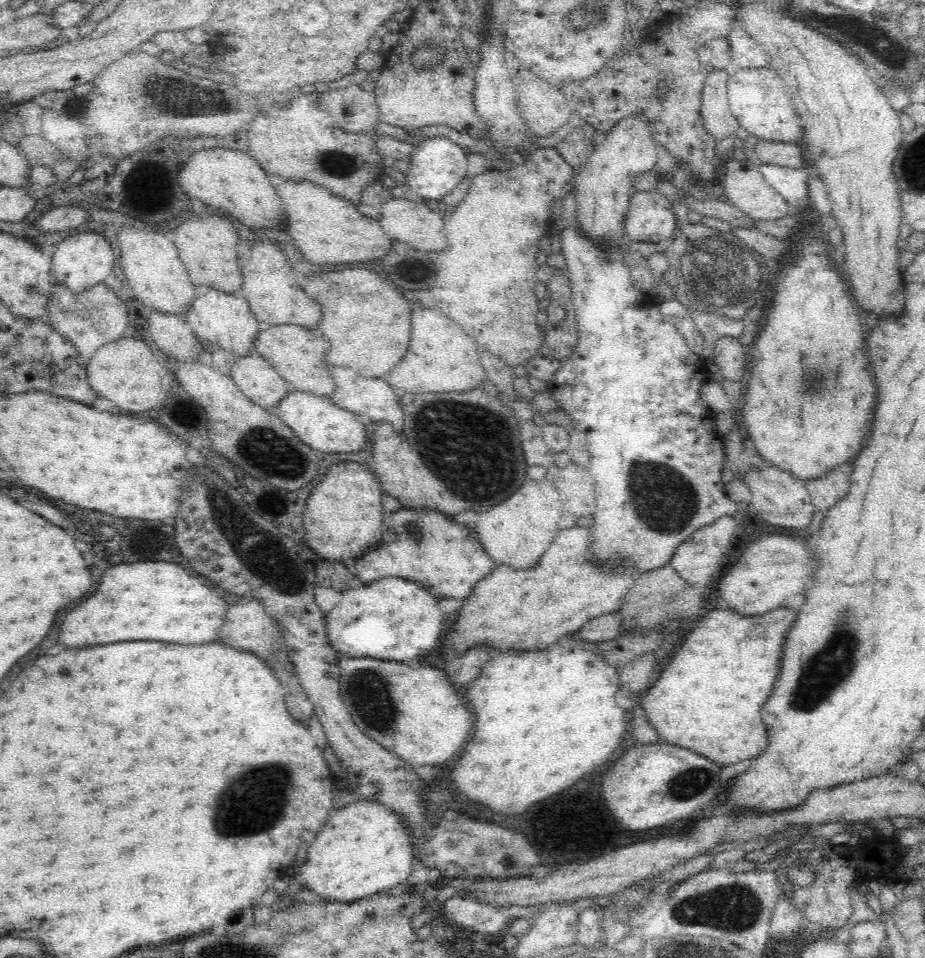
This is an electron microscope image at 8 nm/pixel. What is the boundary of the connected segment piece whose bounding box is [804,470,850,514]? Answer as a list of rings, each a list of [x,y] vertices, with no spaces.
[[[832,470],[826,476],[818,478],[818,480],[806,480],[804,486],[808,488],[813,505],[818,511],[828,512],[830,506],[834,506],[842,496],[846,496],[850,482],[848,476],[840,470]]]

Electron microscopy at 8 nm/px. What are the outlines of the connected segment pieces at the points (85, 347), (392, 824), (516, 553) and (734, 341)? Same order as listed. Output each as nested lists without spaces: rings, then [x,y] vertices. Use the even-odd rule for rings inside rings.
[[[104,282],[90,286],[84,292],[72,292],[63,284],[53,283],[46,314],[49,316],[51,327],[65,336],[79,354],[90,360],[91,356],[105,344],[124,337],[124,330],[128,326],[126,308],[122,300],[116,298],[116,294],[108,288]]]
[[[360,798],[360,802],[336,810],[322,826],[310,844],[300,874],[308,890],[338,902],[356,902],[404,882],[412,872],[412,862],[412,842],[404,819],[374,801]]]
[[[526,480],[510,498],[500,502],[494,510],[480,514],[476,524],[476,536],[484,546],[486,554],[494,558],[494,562],[510,564],[514,568],[532,568],[542,552],[552,544],[560,518],[560,502],[558,492],[546,480],[534,482]]]
[[[723,336],[714,342],[714,346],[710,348],[714,358],[714,369],[718,370],[724,379],[740,381],[744,374],[748,373],[747,365],[747,349],[743,348],[736,337]]]

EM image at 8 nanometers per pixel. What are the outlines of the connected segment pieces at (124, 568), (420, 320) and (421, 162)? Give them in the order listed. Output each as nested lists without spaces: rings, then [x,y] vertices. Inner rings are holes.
[[[116,564],[102,574],[96,592],[62,618],[58,642],[70,648],[158,640],[172,644],[206,644],[224,624],[226,602],[180,564]]]
[[[414,310],[410,350],[396,363],[394,370],[382,378],[399,393],[464,392],[483,388],[486,374],[478,364],[478,352],[474,352],[474,346],[474,340],[466,340],[464,328],[454,320],[442,320],[442,316],[434,316],[432,310]]]
[[[444,135],[426,137],[413,147],[412,154],[409,156],[410,169],[406,172],[408,188],[426,200],[440,201],[443,196],[450,194],[467,174],[467,155],[464,145],[454,143]]]

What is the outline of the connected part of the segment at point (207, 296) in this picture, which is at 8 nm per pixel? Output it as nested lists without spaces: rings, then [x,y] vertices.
[[[208,288],[204,294],[192,300],[192,306],[186,314],[186,322],[200,340],[210,340],[228,351],[232,350],[238,356],[246,356],[248,352],[253,352],[254,340],[258,334],[258,320],[250,312],[250,306],[244,298]]]

